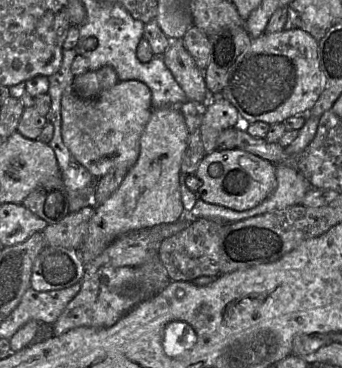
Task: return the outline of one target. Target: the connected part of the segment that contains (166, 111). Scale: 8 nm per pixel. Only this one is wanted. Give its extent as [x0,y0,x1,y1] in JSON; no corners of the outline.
[77,106,188,264]

